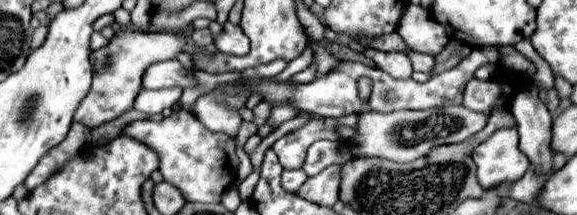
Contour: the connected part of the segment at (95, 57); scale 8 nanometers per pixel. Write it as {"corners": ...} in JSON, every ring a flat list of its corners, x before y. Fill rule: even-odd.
{"corners":[[120,27,120,31,114,33,114,37,108,41,106,47,90,53,90,63,94,69,92,89,84,97,84,101,80,101,74,113,74,121,94,129,106,121,118,119,122,113,132,109,136,93,140,93,142,89,144,71,154,63,176,59,178,53,182,53,184,45,186,45,186,35,182,31,180,33,172,33,172,31,146,33,146,31,134,31,130,27]]}

